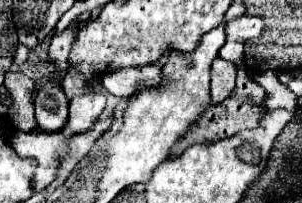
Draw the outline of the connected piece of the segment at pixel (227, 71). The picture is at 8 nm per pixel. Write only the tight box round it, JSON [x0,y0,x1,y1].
[211,57,237,103]

